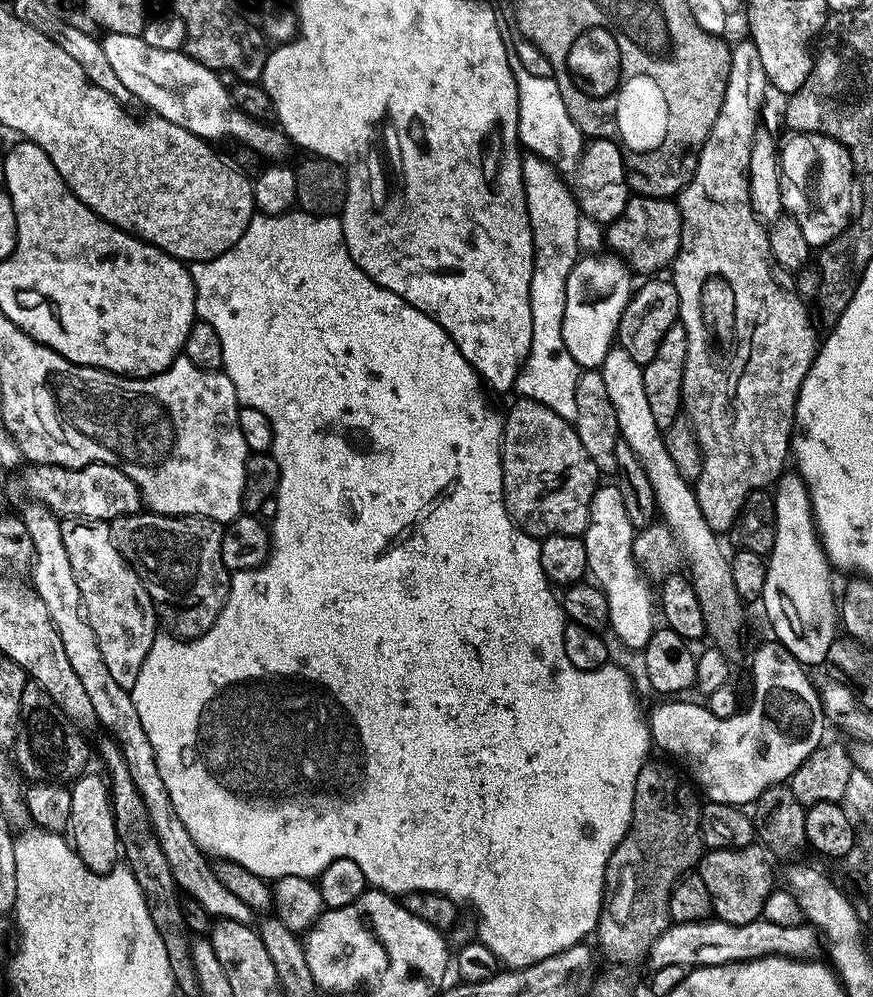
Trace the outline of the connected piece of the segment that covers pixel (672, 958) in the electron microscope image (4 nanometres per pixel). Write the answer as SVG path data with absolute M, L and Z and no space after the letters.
M715 918L689 924L672 922L652 947L651 967L658 969L662 966L682 966L691 970L705 968L707 964L738 964L741 960L760 960L763 956L812 958L816 952L816 936L817 929L807 923L782 926L765 918L745 924L731 924Z

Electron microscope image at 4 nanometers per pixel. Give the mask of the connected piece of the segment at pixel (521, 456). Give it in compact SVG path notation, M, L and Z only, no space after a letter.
M517 399L517 404L503 417L504 435L500 442L500 461L502 461L502 486L504 505L508 517L516 526L530 536L580 536L587 528L591 499L602 480L594 466L582 438L578 438L573 421L564 420L554 410L533 400Z

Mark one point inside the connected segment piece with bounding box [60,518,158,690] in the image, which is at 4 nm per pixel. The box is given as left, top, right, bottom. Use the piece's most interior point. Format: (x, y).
(120, 611)

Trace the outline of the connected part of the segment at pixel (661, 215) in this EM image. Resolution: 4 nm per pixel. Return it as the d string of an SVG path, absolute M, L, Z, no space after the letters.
M642 196L629 197L625 210L605 229L606 242L636 274L648 276L658 268L669 267L681 244L681 216L679 205L670 198Z

